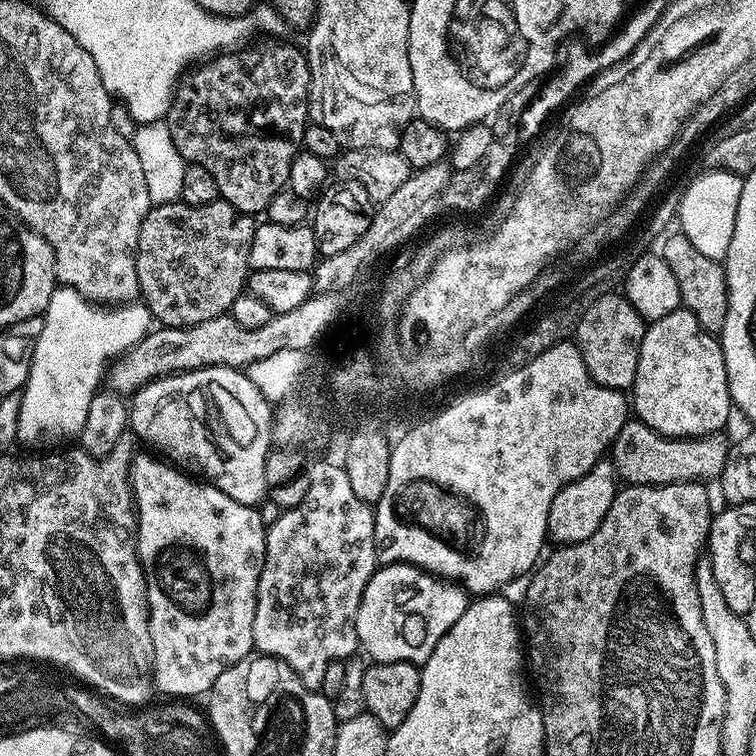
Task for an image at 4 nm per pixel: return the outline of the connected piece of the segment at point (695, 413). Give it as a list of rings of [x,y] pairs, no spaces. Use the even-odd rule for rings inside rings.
[[[675,308],[666,318],[647,325],[638,354],[638,370],[630,389],[630,404],[641,422],[664,436],[708,436],[721,431],[728,415],[734,412],[720,341],[687,308]]]

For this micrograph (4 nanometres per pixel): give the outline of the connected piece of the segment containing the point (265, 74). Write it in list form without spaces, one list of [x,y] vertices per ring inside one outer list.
[[[264,44],[261,48],[240,51],[213,55],[209,64],[193,67],[177,83],[166,123],[170,138],[174,138],[174,146],[178,146],[178,154],[182,154],[184,161],[206,166],[214,182],[218,182],[221,197],[233,204],[237,212],[257,214],[263,213],[270,198],[288,183],[290,166],[298,152],[297,149],[280,147],[284,140],[303,141],[304,129],[310,123],[310,70],[307,55],[292,44]]]

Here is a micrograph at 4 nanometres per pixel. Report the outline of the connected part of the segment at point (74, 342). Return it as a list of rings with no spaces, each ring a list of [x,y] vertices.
[[[63,286],[57,287],[42,319],[44,325],[36,336],[28,382],[22,389],[16,435],[21,445],[56,444],[71,436],[79,437],[86,410],[90,410],[90,402],[105,377],[106,365],[139,342],[154,324],[152,313],[143,303],[100,307]]]

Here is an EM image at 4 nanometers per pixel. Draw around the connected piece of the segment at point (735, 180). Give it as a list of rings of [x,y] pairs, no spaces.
[[[708,170],[703,173],[688,189],[683,189],[678,209],[678,228],[706,254],[706,258],[723,261],[734,234],[734,218],[738,214],[738,198],[744,185],[741,177],[733,172]]]

